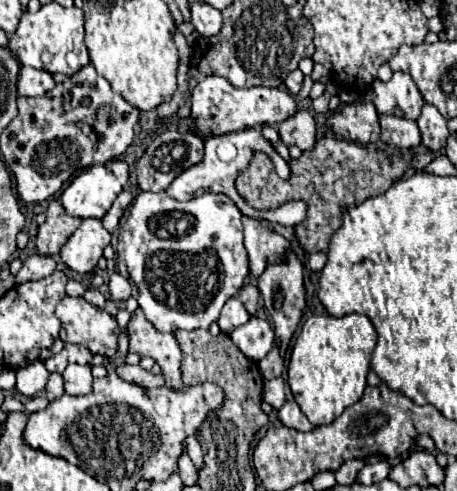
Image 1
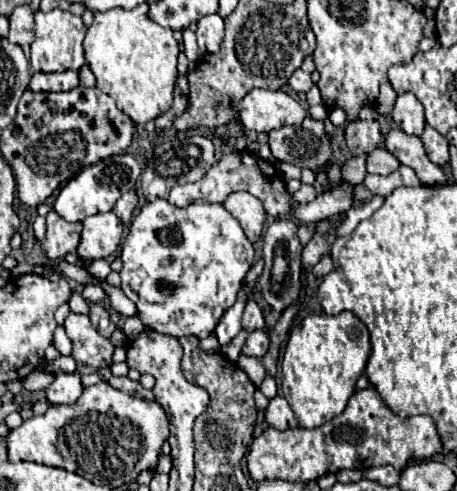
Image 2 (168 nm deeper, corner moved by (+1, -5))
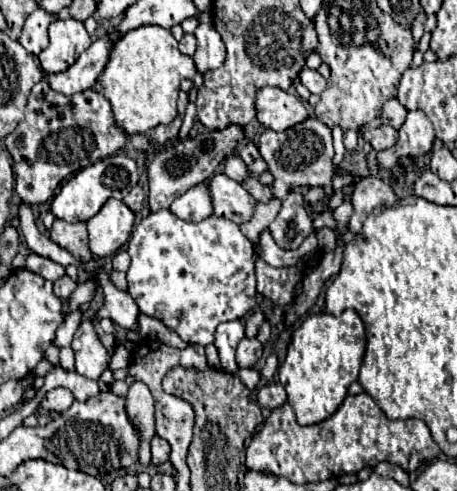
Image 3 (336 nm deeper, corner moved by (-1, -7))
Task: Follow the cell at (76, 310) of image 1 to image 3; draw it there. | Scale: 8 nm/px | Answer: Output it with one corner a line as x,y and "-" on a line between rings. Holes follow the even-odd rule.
83,319
79,329
75,331
73,343
75,351
75,371
89,379
99,379
101,373
109,367
111,351
99,341
93,323
89,319

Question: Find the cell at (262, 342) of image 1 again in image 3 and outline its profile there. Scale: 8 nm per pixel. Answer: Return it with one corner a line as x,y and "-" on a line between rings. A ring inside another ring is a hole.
241,339
237,347
237,363
239,367
253,367
263,353
263,345
257,339

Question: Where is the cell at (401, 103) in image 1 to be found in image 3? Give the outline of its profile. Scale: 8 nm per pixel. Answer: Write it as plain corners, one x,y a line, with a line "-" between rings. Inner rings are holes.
409,111
403,127
399,129
399,141
397,141
403,155
409,157
427,155
433,147
433,141
435,131
427,115
423,111

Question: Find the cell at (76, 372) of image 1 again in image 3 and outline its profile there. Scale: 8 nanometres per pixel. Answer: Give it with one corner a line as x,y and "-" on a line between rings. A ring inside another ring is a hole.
57,387
57,389
53,389
53,391
49,391
49,393
45,395
41,407
47,409
47,411
61,413
61,411
67,411
67,409
73,405
73,401
75,401
75,397
73,397
73,393
71,393
69,389

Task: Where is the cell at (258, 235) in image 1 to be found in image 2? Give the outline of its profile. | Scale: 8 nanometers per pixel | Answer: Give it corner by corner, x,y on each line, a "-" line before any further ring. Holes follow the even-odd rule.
235,191
225,199
223,207
241,223
245,235
251,241
257,241
261,237
267,213
257,197
247,191

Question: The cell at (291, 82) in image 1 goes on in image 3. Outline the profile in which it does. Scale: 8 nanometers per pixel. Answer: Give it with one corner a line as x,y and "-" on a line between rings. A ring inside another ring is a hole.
303,67
303,71
299,73
299,79
311,93
317,93
317,95
325,89
325,83
327,83
317,71
313,71
309,67

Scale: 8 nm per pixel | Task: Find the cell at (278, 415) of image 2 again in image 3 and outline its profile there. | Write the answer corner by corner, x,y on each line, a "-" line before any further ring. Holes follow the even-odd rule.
267,383
259,389
257,393
257,401
263,409
269,409
269,411
275,411
279,409
283,403
287,403
287,395
285,395
285,389
279,385
279,383

